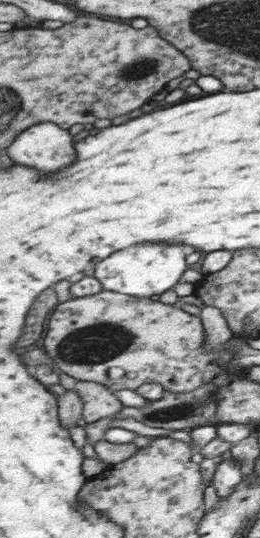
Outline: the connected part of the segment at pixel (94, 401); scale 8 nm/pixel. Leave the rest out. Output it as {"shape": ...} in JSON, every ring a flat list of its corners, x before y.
{"shape":[[78,381,77,391,84,401,84,419,88,424,117,415,125,404,116,391,108,385,90,381]]}

